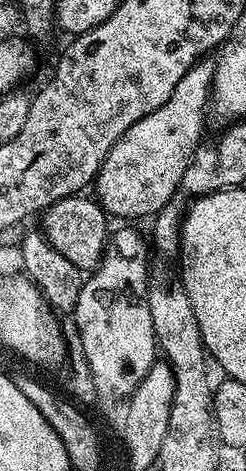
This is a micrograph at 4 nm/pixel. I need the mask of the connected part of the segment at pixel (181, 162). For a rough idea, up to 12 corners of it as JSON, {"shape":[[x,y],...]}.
{"shape":[[214,61],[109,148],[93,194],[150,219],[205,138]]}

